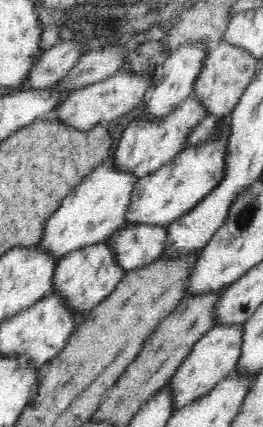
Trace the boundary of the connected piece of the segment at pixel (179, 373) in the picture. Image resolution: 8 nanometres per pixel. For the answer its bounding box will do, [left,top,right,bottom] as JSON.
[168,324,242,411]

